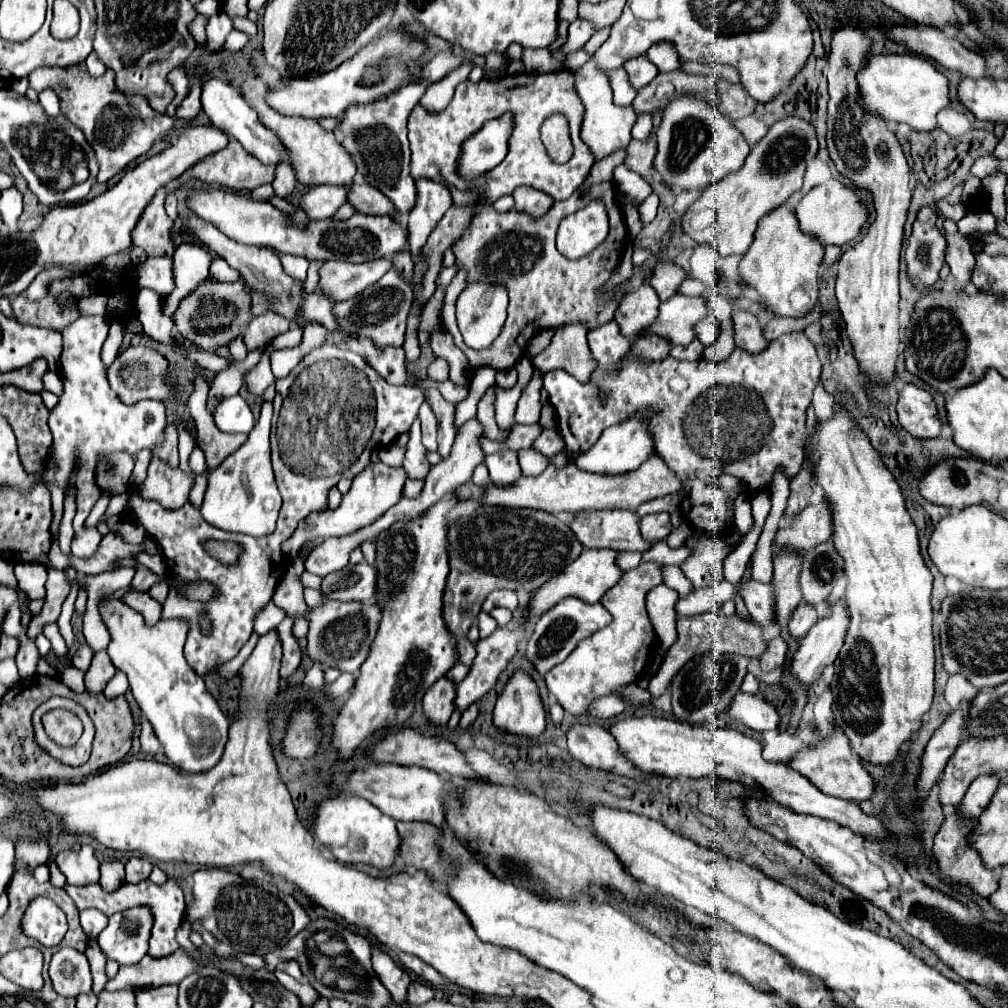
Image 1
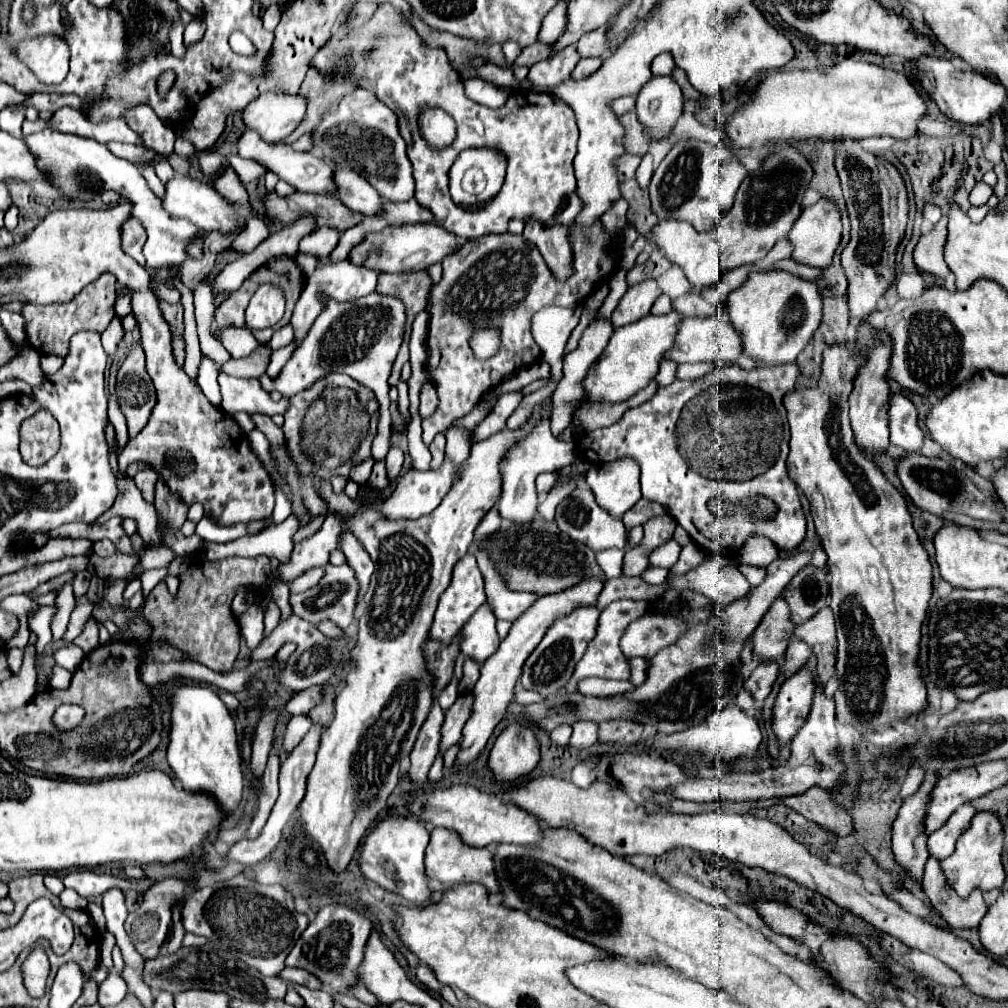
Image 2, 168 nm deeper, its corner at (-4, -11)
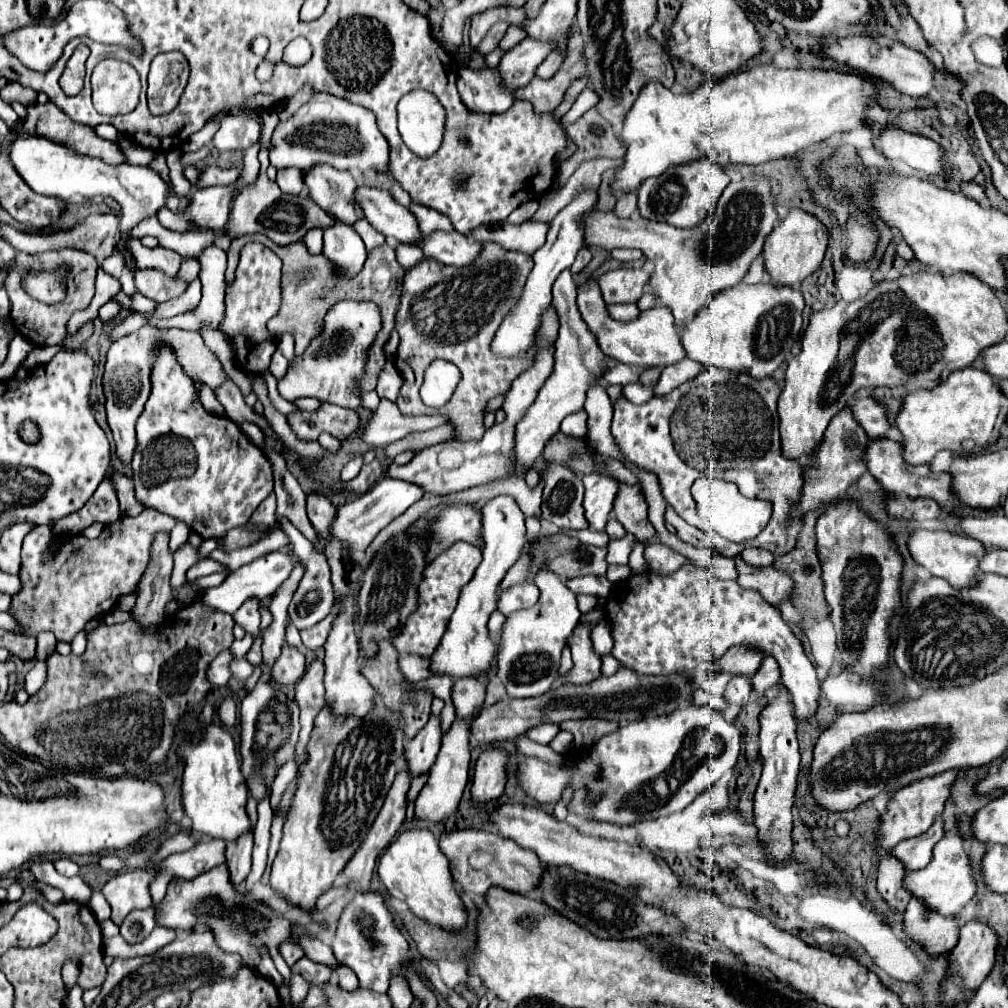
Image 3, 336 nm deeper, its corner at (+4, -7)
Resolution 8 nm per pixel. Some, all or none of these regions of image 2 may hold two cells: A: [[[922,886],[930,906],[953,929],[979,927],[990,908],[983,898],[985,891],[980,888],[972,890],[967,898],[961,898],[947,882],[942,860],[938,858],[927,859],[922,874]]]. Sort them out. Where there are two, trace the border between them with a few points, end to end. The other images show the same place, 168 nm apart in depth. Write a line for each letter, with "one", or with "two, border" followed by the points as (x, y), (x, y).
A: one

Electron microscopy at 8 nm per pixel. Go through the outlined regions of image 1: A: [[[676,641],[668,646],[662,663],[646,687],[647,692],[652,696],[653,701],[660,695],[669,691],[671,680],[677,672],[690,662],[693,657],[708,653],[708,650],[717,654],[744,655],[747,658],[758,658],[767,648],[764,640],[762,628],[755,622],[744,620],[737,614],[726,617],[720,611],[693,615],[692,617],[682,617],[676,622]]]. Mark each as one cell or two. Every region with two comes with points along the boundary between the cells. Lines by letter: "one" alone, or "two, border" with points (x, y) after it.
A: one

